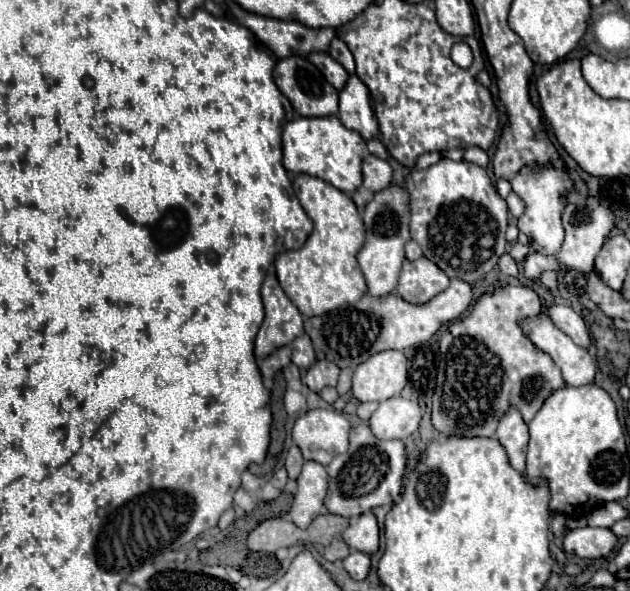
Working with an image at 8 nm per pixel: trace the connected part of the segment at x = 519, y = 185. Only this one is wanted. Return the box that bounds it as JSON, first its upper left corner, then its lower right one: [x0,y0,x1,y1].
[510,163,574,255]

